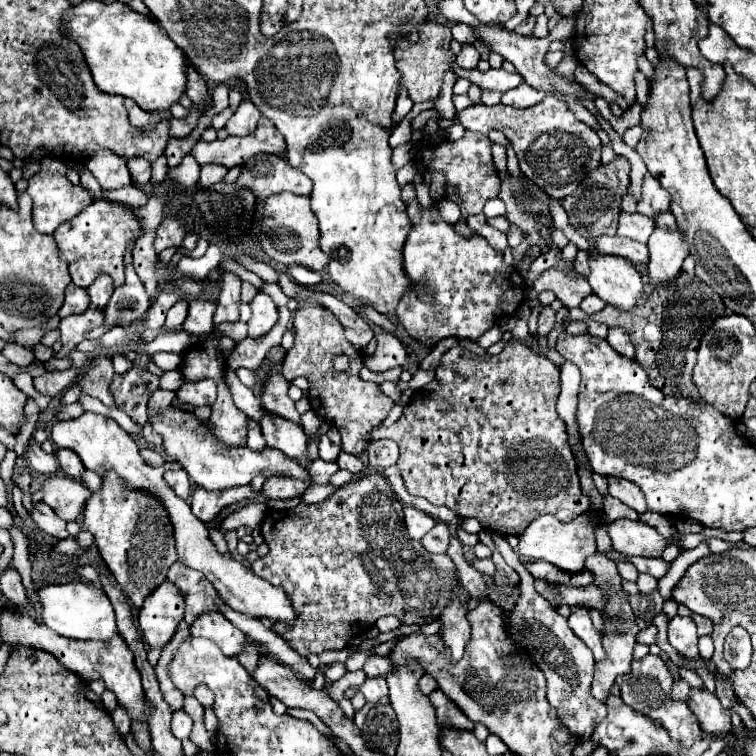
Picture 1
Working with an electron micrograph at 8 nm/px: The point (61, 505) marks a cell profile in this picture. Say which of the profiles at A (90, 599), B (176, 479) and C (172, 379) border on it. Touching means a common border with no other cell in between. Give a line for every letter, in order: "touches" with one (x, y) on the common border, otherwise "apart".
A: apart
B: apart
C: apart

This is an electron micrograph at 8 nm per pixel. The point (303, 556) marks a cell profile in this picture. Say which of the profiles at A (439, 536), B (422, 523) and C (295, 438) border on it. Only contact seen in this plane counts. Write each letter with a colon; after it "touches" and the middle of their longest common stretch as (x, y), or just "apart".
A: touches (429, 551)
B: touches (405, 527)
C: apart

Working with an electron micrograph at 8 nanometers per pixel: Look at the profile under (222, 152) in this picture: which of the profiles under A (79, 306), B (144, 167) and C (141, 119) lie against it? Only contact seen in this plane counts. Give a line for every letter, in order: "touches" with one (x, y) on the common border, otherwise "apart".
A: apart
B: apart
C: apart

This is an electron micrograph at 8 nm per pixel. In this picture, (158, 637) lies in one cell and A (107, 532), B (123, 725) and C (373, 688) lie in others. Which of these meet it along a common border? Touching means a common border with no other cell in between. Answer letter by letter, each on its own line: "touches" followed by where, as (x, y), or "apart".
A: touches (152, 591)
B: apart
C: apart

